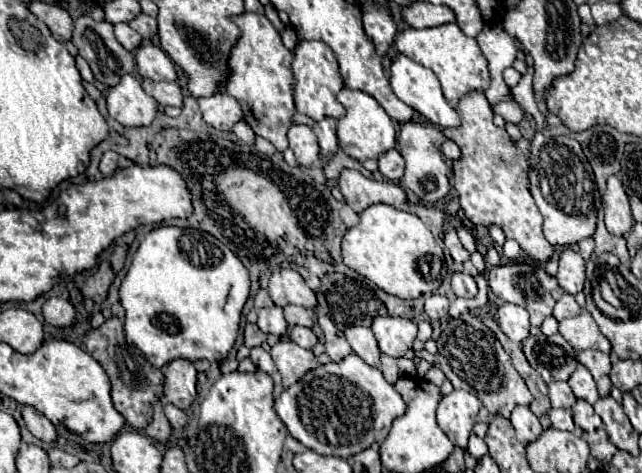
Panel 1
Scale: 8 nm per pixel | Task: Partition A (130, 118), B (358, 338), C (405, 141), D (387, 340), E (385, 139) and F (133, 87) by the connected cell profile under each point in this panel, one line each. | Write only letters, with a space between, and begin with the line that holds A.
A F
B
C
D
E

